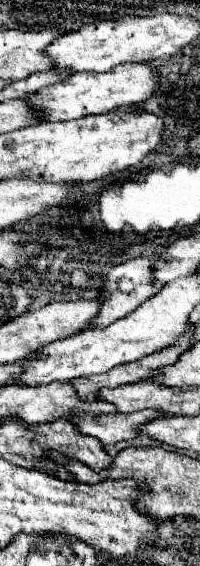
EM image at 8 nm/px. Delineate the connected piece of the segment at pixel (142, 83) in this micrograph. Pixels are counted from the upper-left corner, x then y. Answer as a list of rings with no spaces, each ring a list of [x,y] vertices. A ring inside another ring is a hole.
[[[127,62],[127,64],[115,66],[105,74],[75,72],[67,82],[41,88],[39,92],[31,94],[29,100],[39,112],[43,112],[45,120],[59,122],[59,120],[83,118],[87,114],[105,114],[121,106],[139,104],[143,100],[149,100],[155,88],[159,88],[159,76],[155,76],[155,68],[151,68],[145,62]]]

